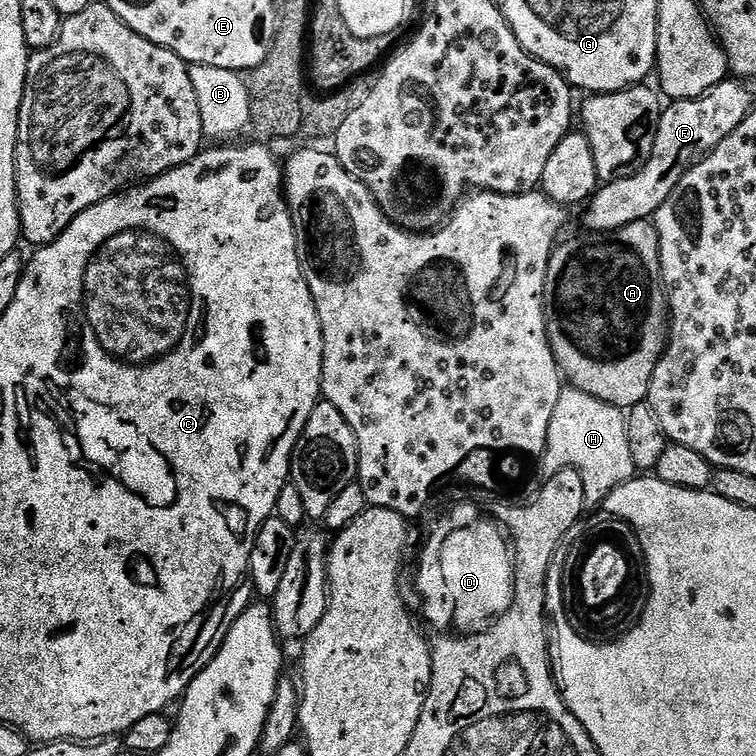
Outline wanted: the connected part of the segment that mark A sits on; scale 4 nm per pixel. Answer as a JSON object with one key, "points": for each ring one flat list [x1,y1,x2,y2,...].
{"points":[[647,220,630,222,630,226,613,232,584,236,565,239,552,250,544,287,548,341,563,379,571,387,627,410,647,401,654,370,668,343,670,313,664,281,660,279,660,239,655,223]]}

